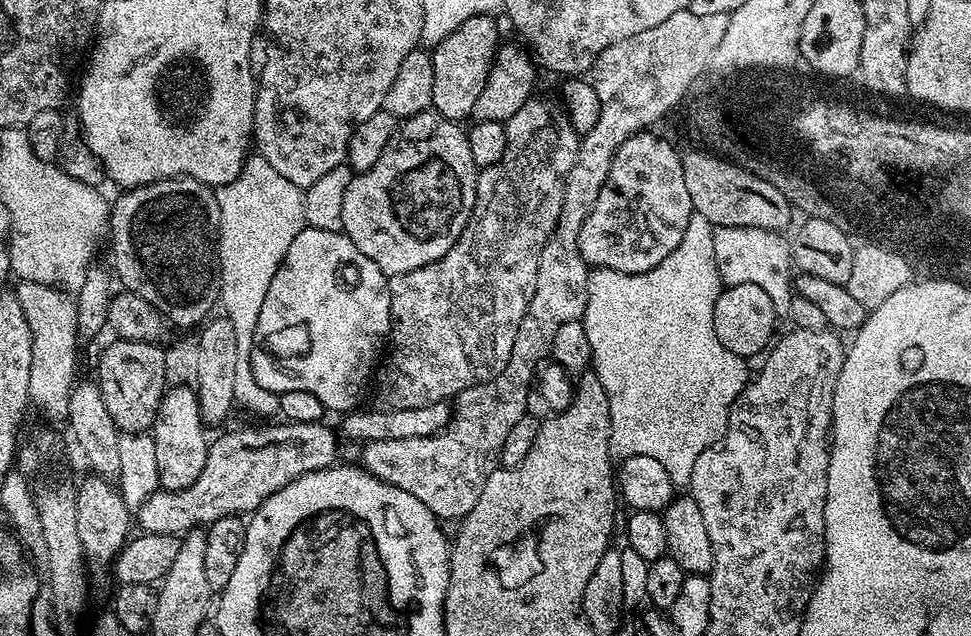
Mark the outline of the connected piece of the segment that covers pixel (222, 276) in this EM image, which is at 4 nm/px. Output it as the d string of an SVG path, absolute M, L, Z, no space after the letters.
M259 154L245 159L244 169L234 182L215 189L220 227L218 229L218 279L219 303L223 315L234 326L238 342L238 363L234 373L234 398L239 407L256 416L272 418L280 411L280 397L275 392L258 386L252 369L252 335L258 326L258 314L262 314L262 302L266 302L266 290L274 282L274 274L280 269L284 255L290 250L290 242L306 227L304 222L304 192L294 182L286 182L274 166Z

